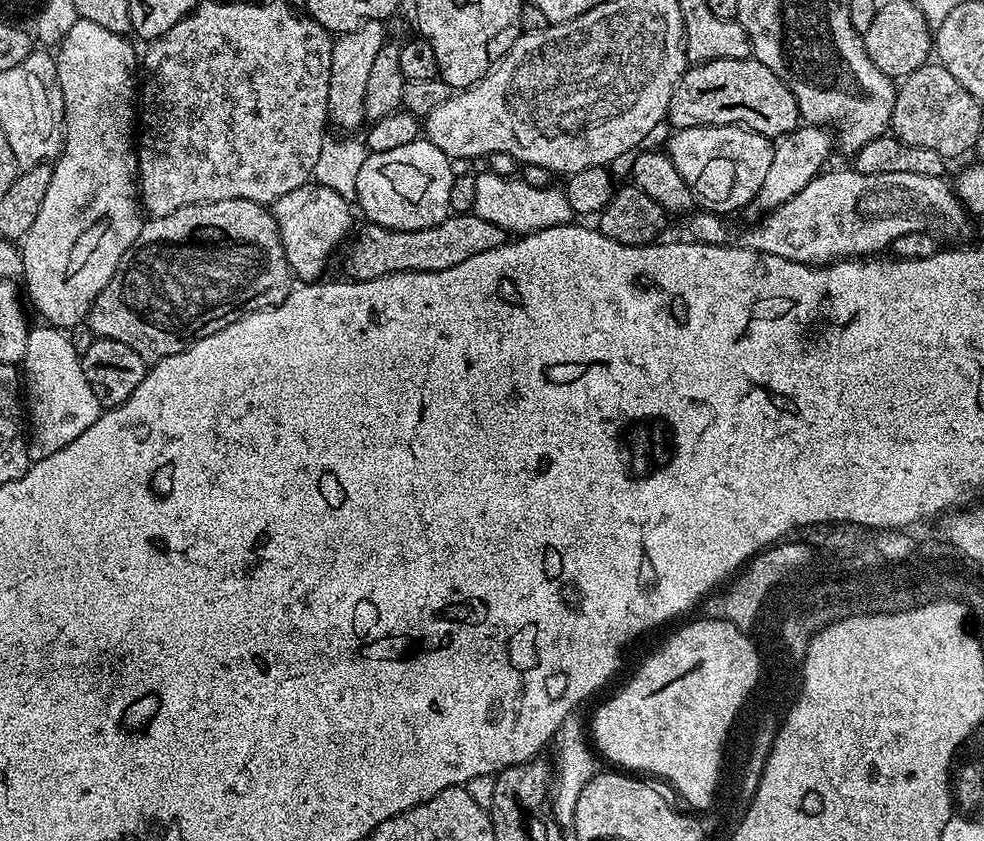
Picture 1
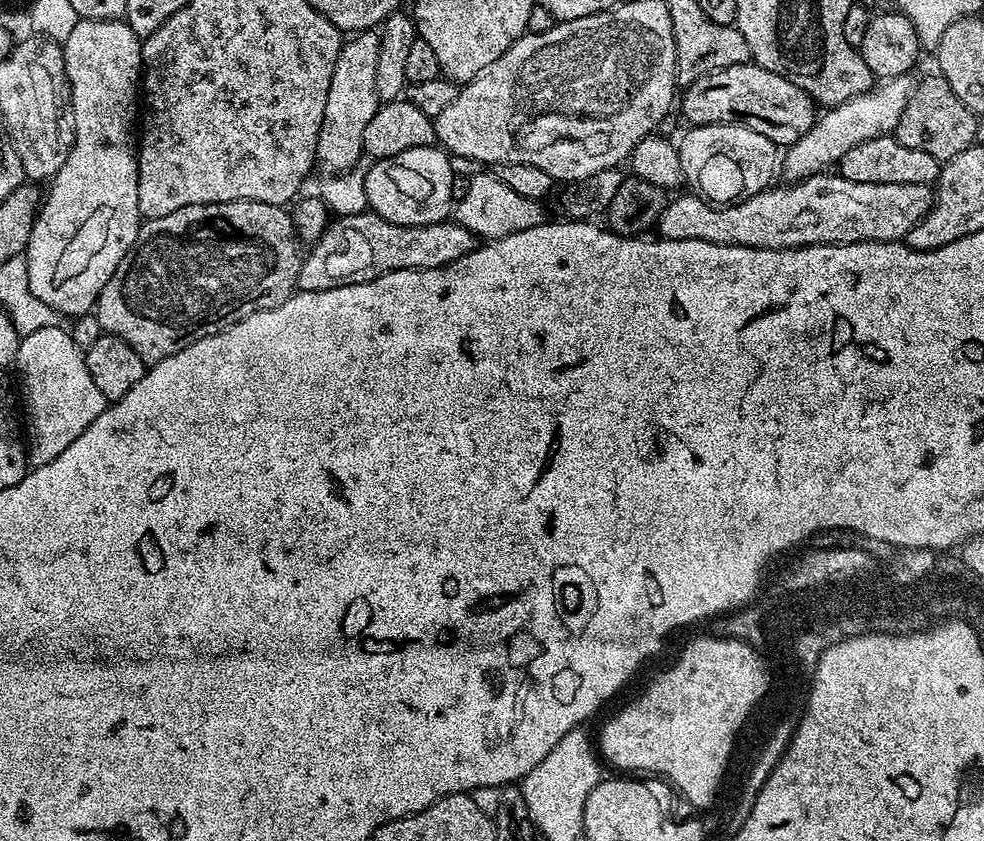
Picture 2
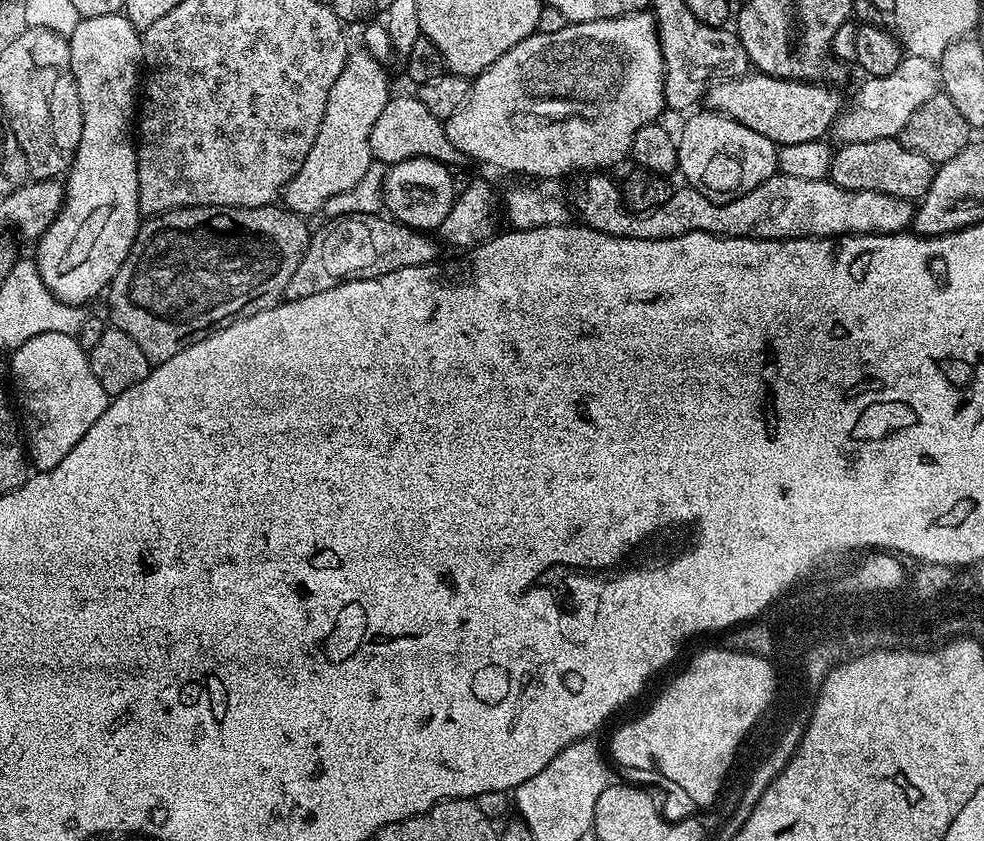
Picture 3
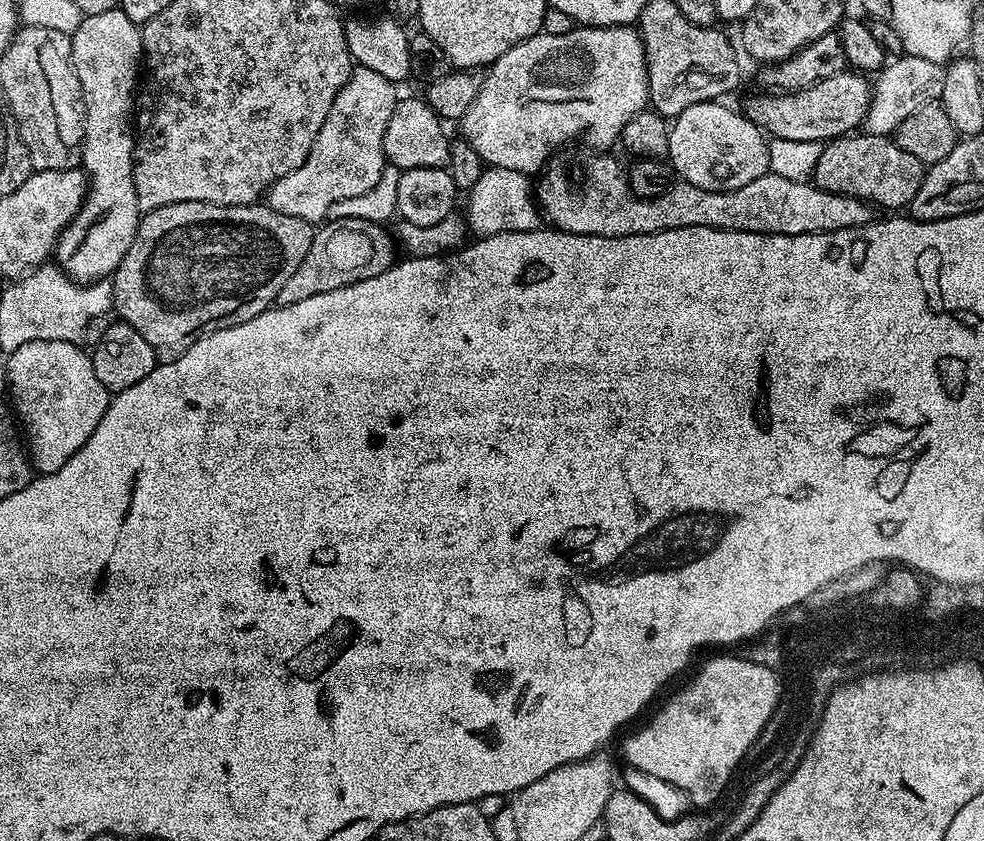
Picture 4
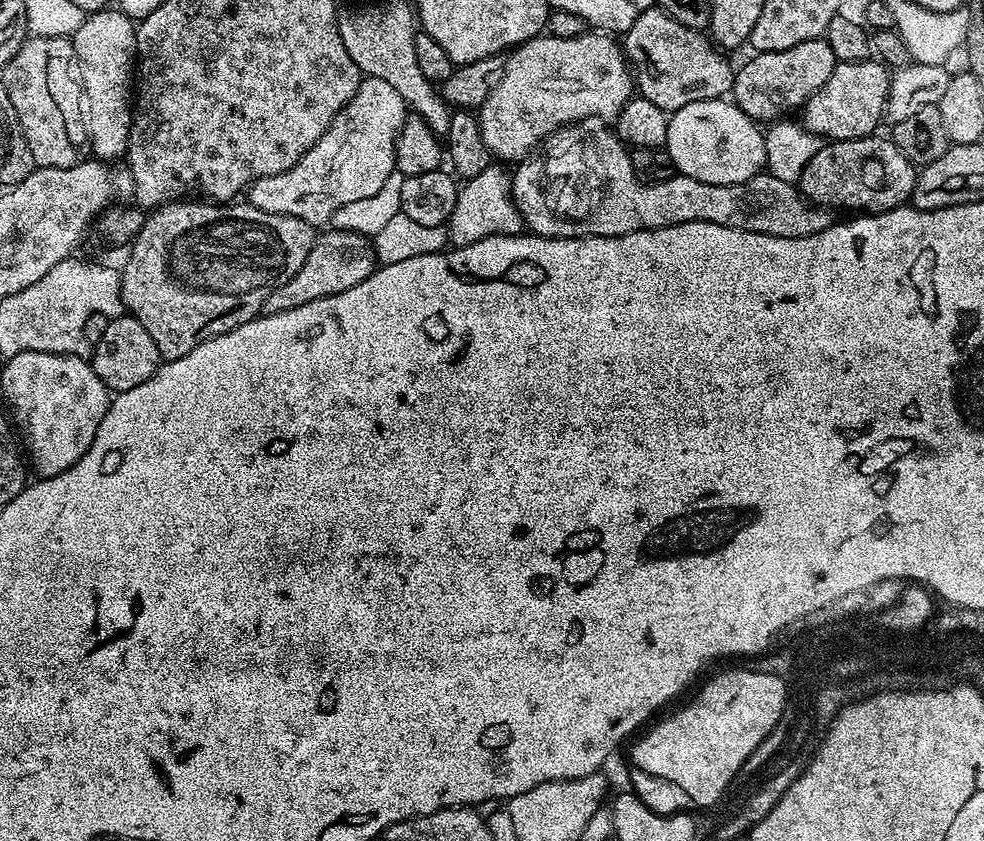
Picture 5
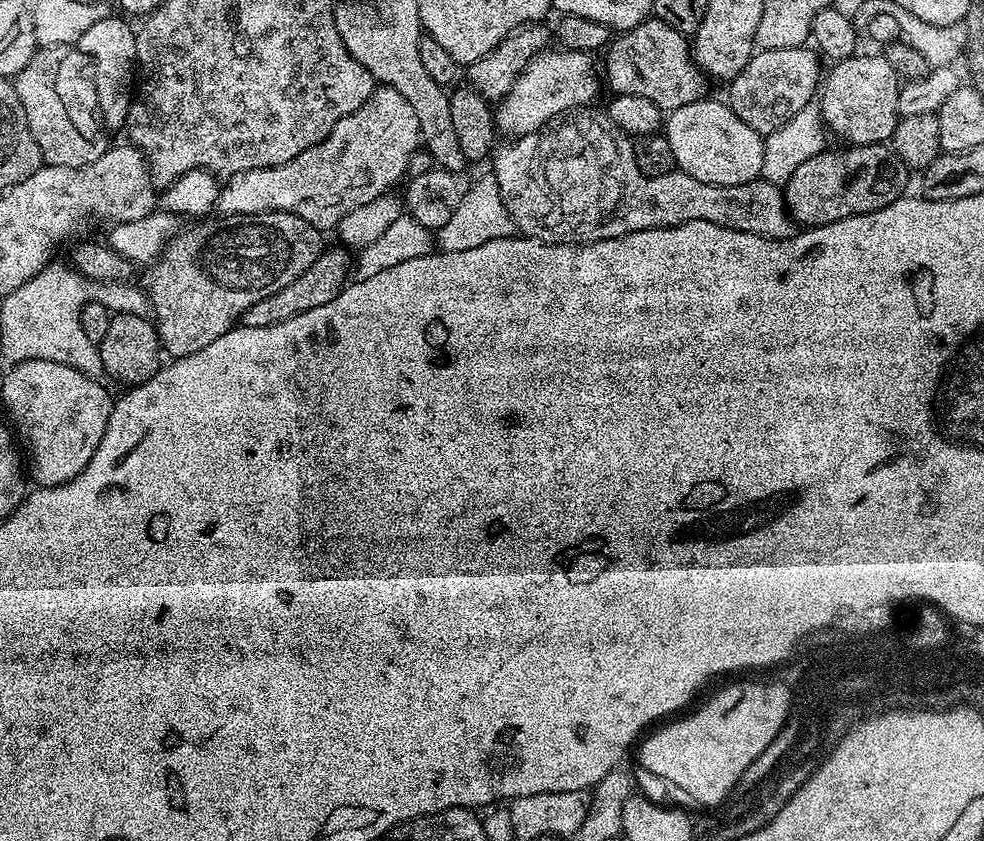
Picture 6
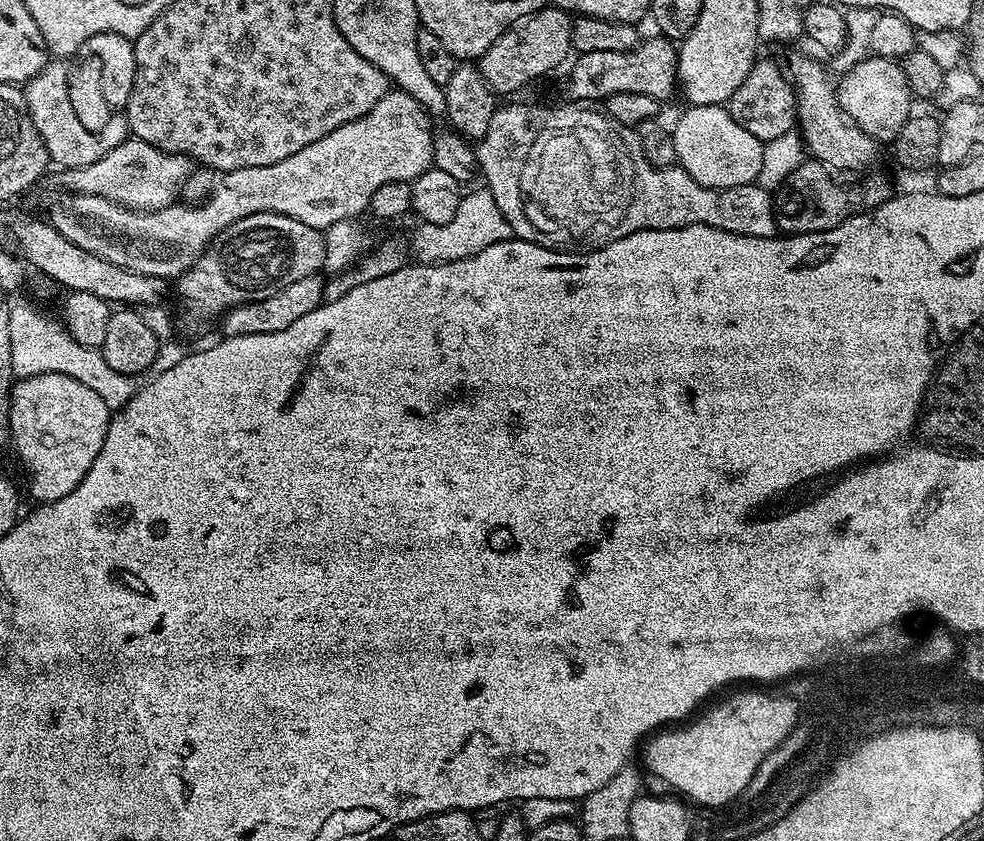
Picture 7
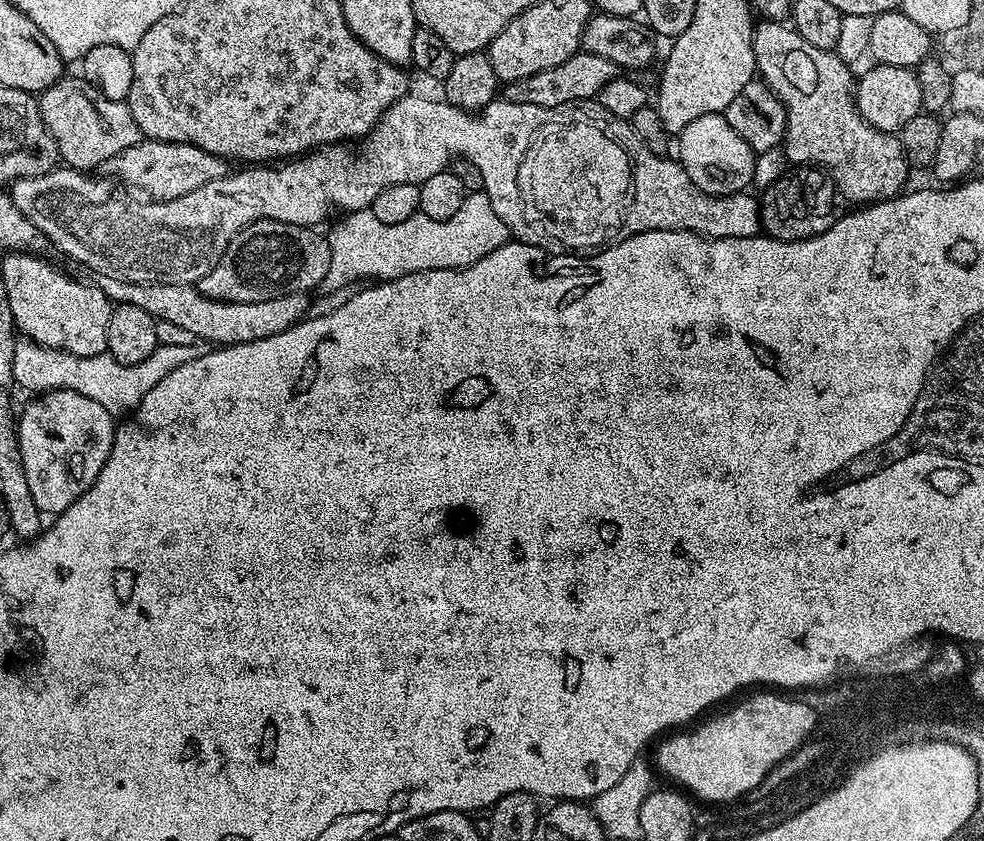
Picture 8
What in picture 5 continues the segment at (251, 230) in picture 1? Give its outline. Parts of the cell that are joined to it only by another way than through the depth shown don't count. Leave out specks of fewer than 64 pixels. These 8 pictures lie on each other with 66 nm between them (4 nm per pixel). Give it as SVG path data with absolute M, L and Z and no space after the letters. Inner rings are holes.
M180 198L149 211L144 216L144 224L131 241L132 253L129 254L128 261L122 264L120 293L124 299L125 309L134 318L138 318L138 322L142 322L142 326L146 326L150 338L154 338L154 346L158 346L160 355L165 361L182 358L186 354L190 354L190 350L194 350L194 346L198 346L218 334L226 334L230 330L242 326L247 320L253 320L255 316L261 315L266 298L270 298L270 294L274 294L274 290L278 290L278 286L290 282L290 278L294 278L294 274L298 274L298 269L302 267L302 262L306 262L306 254L310 254L318 235L317 229L313 225L302 222L302 218L294 218L286 214L270 214L266 210L258 210L247 202L203 203L195 204L192 198Z

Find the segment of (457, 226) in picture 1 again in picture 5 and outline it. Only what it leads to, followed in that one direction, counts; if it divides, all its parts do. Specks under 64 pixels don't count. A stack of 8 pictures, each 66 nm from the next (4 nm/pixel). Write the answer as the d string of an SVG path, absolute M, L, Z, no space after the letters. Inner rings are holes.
M333 228L317 235L310 254L306 254L306 262L298 269L298 274L290 278L270 298L266 298L263 315L278 314L282 310L294 310L294 306L306 306L306 302L314 302L323 296L338 294L342 290L350 290L350 286L358 286L375 272L378 267L373 241L362 233Z

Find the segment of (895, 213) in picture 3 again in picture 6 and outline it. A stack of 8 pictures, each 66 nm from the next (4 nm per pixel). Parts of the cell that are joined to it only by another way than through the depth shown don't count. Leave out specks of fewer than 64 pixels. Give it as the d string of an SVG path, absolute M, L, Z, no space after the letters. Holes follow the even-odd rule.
M585 106L565 115L559 122L549 123L539 132L509 139L504 142L508 144L501 143L493 151L490 172L498 182L502 202L506 202L506 210L516 223L517 233L541 240L543 244L593 244L596 240L618 238L628 232L669 228L701 220L771 240L786 240L796 235L798 225L784 204L784 193L780 186L761 178L738 186L718 186L698 182L679 170L663 178L642 174L634 158L633 137L614 126L607 111L595 112L594 109Z

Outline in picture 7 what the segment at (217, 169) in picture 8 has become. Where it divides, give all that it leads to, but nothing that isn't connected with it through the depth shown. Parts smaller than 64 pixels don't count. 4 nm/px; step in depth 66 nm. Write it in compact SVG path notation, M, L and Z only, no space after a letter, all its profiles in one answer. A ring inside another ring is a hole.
M128 138L123 144L98 158L98 162L71 169L67 173L66 188L70 192L92 192L95 196L121 204L123 208L133 208L136 212L153 212L177 203L179 196L176 195L187 182L192 168L194 169L194 161L191 156L163 152L150 146L150 142Z

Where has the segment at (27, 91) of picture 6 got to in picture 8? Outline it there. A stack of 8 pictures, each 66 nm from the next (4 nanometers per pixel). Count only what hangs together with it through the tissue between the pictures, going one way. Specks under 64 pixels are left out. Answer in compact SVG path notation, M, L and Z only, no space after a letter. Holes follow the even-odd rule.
M62 78L56 84L51 84L46 91L39 93L40 113L54 138L60 151L60 159L67 167L81 170L96 170L99 166L107 165L122 150L130 150L130 146L139 144L142 137L138 122L134 122L134 114L130 114L127 103L122 100L111 100L102 94L91 79L68 80Z

